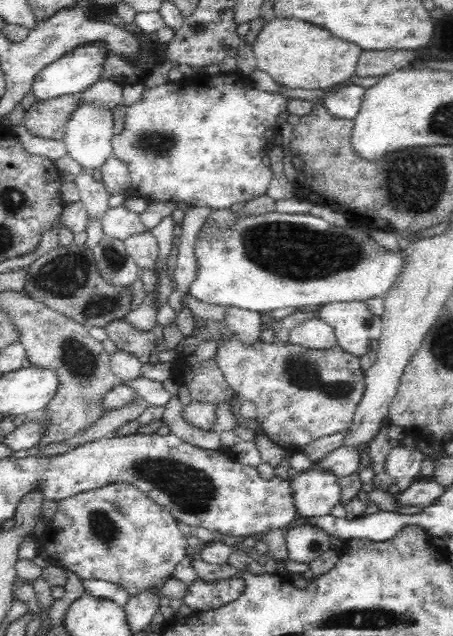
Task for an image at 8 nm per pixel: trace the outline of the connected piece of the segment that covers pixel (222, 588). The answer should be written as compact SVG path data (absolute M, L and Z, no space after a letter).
M236 573L232 577L214 579L214 581L198 577L196 581L192 581L188 585L188 591L184 597L186 605L192 607L194 613L200 613L200 611L224 607L224 605L240 599L240 595L246 591L246 579L240 575L242 573Z

